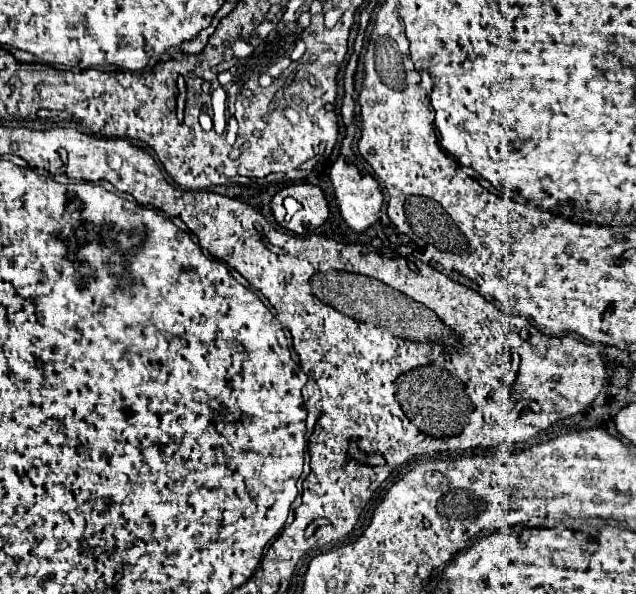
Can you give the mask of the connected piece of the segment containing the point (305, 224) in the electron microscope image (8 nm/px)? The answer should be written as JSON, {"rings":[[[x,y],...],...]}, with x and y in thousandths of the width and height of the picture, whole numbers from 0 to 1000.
{"rings":[[[458,310],[445,320],[439,320],[426,337],[426,354],[439,377],[445,377],[445,364],[448,364],[448,350],[445,350],[448,330],[461,330],[464,337],[470,337],[476,343],[476,354],[467,360],[467,370],[454,374],[451,387],[458,387],[464,394],[483,394],[486,387],[502,384],[514,370],[517,350],[514,350],[514,337],[511,337],[505,316],[489,313],[489,310]]]}

